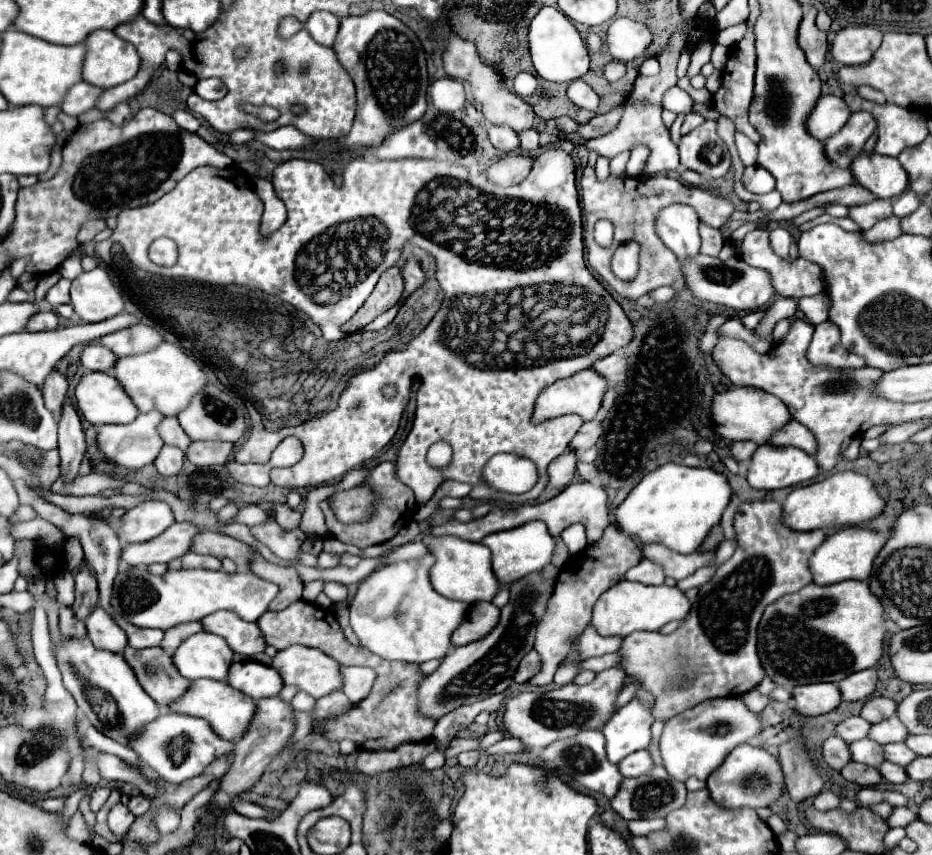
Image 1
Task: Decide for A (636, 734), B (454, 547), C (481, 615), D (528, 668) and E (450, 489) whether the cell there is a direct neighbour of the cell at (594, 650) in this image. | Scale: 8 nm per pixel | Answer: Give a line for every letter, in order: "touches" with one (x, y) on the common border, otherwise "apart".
A: apart
B: apart
C: apart
D: apart
E: apart

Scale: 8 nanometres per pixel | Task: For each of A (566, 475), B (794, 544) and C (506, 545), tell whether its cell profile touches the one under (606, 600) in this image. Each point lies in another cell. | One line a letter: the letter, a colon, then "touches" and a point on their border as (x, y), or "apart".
A: apart
B: touches (638, 630)
C: apart

